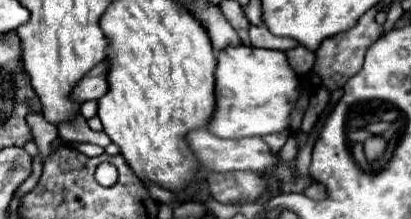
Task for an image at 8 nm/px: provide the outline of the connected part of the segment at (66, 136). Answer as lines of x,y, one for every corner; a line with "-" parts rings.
77,116
73,122
65,122
59,128
59,138
63,142
87,142
87,144
97,144
97,146
107,146
111,144
109,136
105,132
93,132
87,126
87,120
83,116

